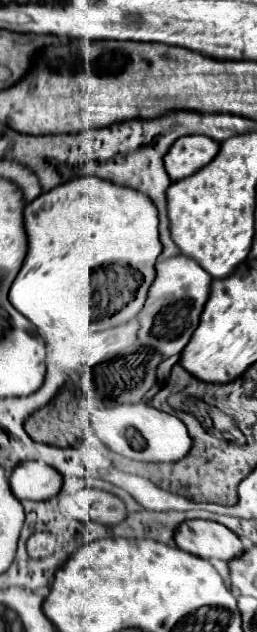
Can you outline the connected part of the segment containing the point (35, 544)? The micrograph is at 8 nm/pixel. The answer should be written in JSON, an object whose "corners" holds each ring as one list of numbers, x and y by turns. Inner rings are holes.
{"corners":[[34,533,34,535,30,535,30,539,26,543,28,555,32,559,42,559,42,557,52,555,54,547,56,547,56,537,52,533]]}

